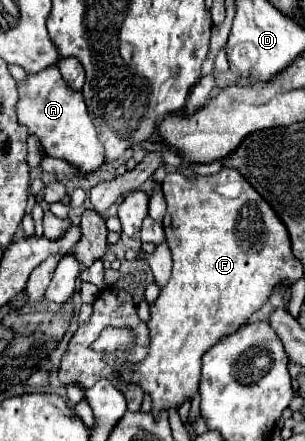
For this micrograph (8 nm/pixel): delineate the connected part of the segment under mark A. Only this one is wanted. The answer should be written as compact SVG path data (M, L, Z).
M44 68L34 76L26 76L24 82L18 82L18 104L16 104L18 124L28 128L28 134L36 136L48 156L58 156L84 176L96 172L104 166L106 156L102 144L98 144L96 128L90 120L88 108L84 104L82 92L72 90L56 68Z

